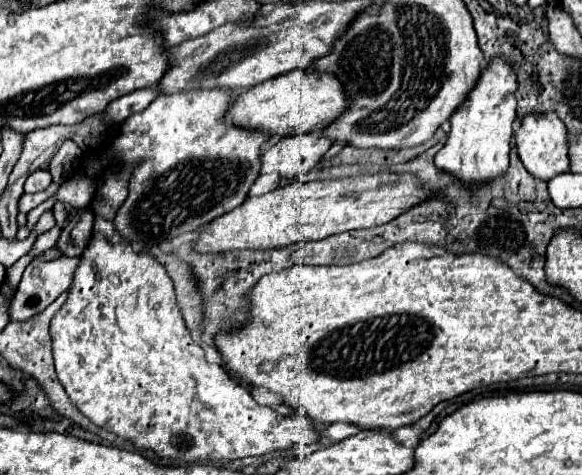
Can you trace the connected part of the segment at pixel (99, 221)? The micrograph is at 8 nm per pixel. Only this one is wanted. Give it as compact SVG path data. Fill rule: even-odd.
M96 216L96 220L94 220L94 234L102 234L102 236L106 236L108 240L112 240L112 236L114 236L114 224L110 222L110 220L104 220L104 218L100 218L100 216Z

